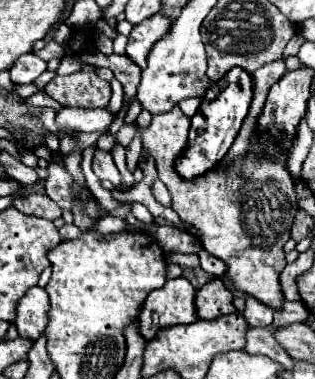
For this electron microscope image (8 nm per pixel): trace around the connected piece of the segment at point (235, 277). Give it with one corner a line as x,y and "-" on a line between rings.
175,106
175,110
167,112
167,114
153,116
151,126
141,130
143,146
157,160
159,180
169,188
169,192
173,196
173,210
179,214
187,232
193,234
195,238
199,238
203,248
227,266
225,276
233,282
233,286
239,292
257,298
259,302
263,302
265,306
269,306
273,310
283,310
285,298
283,298
281,284
279,284
279,274
285,268
283,246
291,238
289,236
291,224
299,210
297,194
295,194
295,180
291,178
291,174
285,168
287,154
283,154
283,158
279,158
279,166
255,166
255,162
251,162
251,158
249,158
251,152
247,152
247,156
237,160
231,168
209,170
207,174
187,182
187,180
179,178
179,174
175,174
175,170
173,170
175,158
181,154
183,146
187,144
187,134
189,134
189,118
185,114
181,114
181,110
177,106

